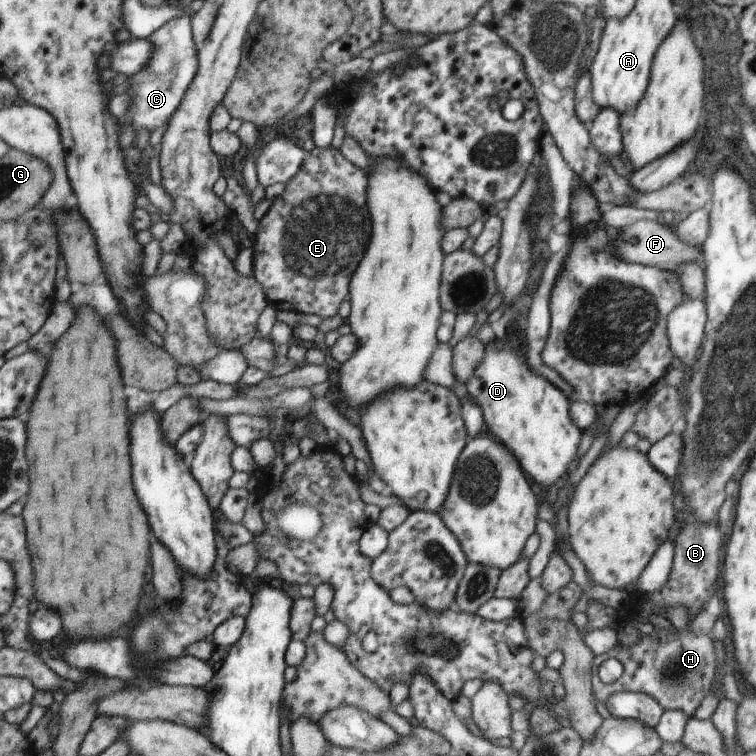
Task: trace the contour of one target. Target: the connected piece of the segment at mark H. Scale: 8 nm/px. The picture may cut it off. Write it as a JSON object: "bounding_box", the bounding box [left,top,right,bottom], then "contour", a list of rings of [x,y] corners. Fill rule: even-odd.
{"bounding_box":[592,629,718,718],"contour":[[[657,629],[651,636],[640,634],[638,644],[622,649],[614,647],[606,654],[594,658],[592,666],[594,698],[606,704],[612,694],[620,692],[642,692],[657,698],[666,710],[682,710],[688,718],[694,717],[704,696],[711,690],[718,662],[716,652],[706,634],[696,635],[685,629],[675,632]],[[610,658],[622,659],[624,673],[616,682],[604,684],[599,678],[599,668],[602,662]]]}

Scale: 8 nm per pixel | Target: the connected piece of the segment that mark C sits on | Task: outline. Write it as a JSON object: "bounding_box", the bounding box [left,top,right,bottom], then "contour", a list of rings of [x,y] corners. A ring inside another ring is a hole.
{"bounding_box":[121,15,200,136],"contour":[[[188,15],[173,18],[153,32],[148,39],[153,44],[153,56],[150,57],[149,64],[131,79],[128,93],[133,96],[134,104],[121,122],[121,126],[126,121],[132,123],[134,136],[138,134],[138,129],[147,128],[152,132],[172,120],[200,68],[200,55],[195,48],[191,17]]]}

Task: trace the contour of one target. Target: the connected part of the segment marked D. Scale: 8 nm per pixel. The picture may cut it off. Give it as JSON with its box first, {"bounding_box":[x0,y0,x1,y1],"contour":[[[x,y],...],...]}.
{"bounding_box":[467,327,580,490],"contour":[[[500,327],[494,342],[485,346],[484,360],[476,372],[470,376],[467,388],[474,402],[482,408],[484,423],[490,435],[500,438],[512,455],[522,462],[522,470],[549,490],[568,470],[568,464],[574,460],[580,430],[570,420],[570,404],[566,396],[554,388],[548,380],[534,374],[520,354],[520,340],[516,334],[507,334]]]}

